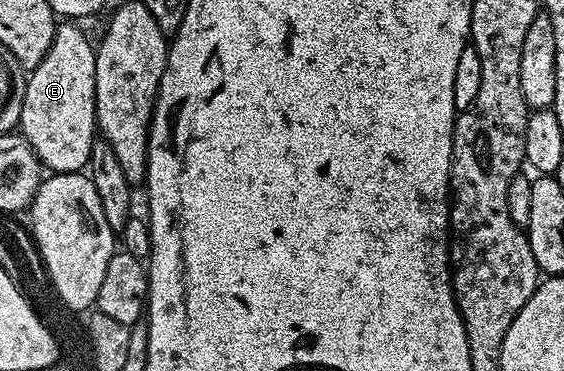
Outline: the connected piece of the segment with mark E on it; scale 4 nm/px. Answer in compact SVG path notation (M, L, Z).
M63 23L55 30L55 38L41 63L30 70L25 87L25 103L21 103L18 132L31 144L39 164L51 173L78 173L88 168L91 148L97 140L95 124L95 55L96 46L75 23Z

